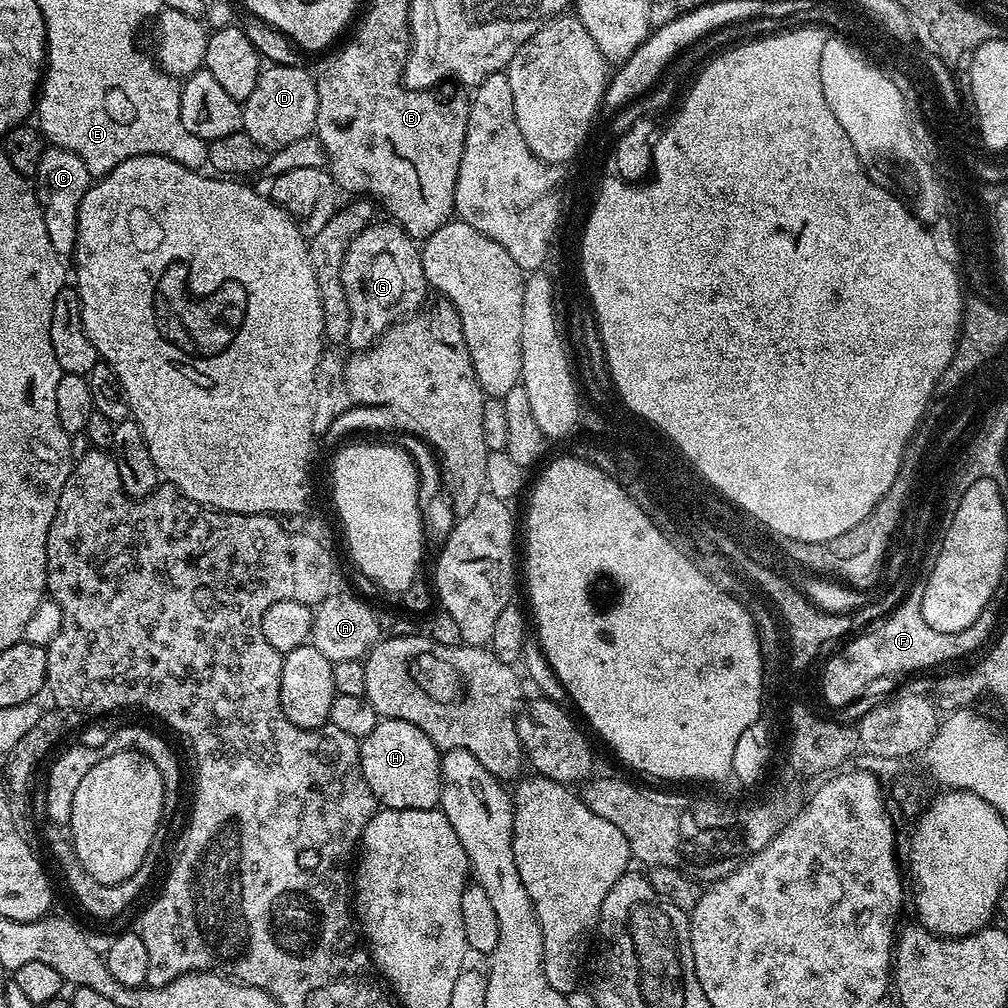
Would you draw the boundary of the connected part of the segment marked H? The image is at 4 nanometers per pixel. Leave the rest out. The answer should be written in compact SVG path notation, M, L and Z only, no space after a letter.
M381 719L379 724L360 741L360 769L366 778L366 786L374 794L374 798L384 808L398 810L426 810L436 808L440 802L440 758L441 749L418 726L401 720Z

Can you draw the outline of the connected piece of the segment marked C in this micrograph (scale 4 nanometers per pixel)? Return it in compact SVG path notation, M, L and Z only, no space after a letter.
M45 147L42 162L34 177L34 187L46 218L46 234L50 234L50 243L62 258L71 257L75 253L78 210L89 183L90 173L86 170L86 162L82 162L78 154L65 148Z

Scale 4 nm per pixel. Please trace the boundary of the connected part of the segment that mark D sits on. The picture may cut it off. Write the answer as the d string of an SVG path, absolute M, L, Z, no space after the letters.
M272 64L261 71L258 86L254 86L250 98L242 102L244 109L244 126L242 131L250 134L258 146L269 150L277 150L288 146L303 136L313 135L316 119L318 118L318 90L316 89L317 77L311 76L306 69L296 64Z

